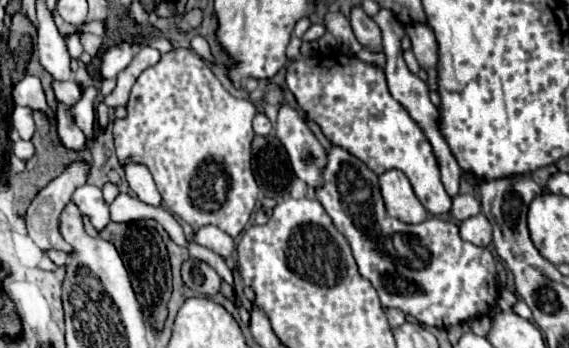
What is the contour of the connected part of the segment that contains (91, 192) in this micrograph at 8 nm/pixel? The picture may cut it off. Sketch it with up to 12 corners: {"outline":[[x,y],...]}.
{"outline":[[91,184],[75,190],[73,202],[97,232],[109,224],[109,206]]}

